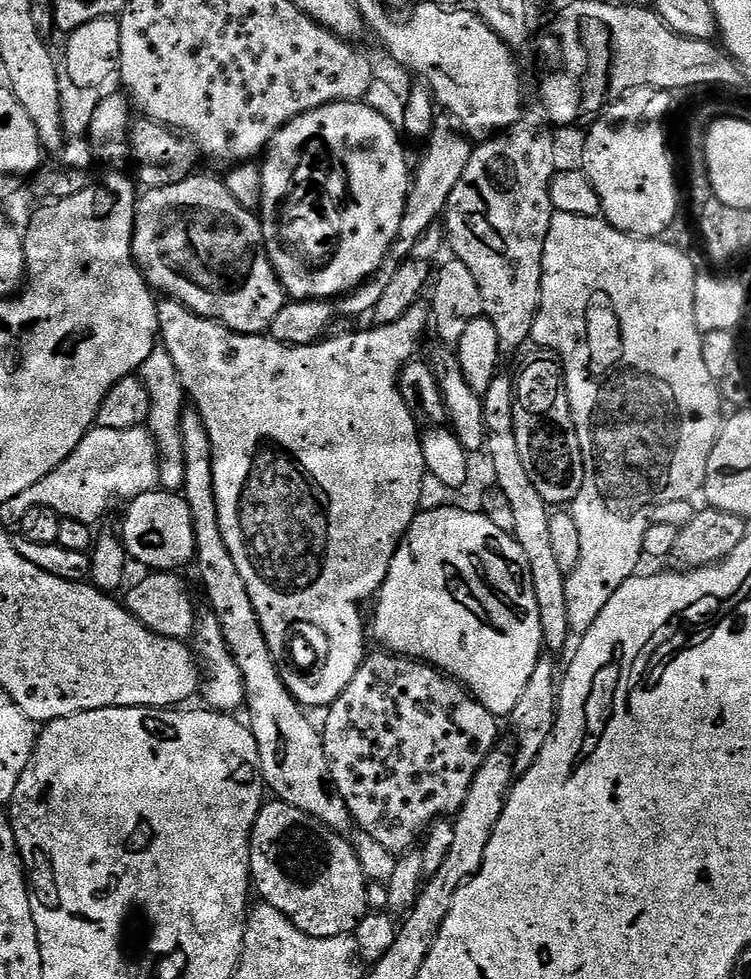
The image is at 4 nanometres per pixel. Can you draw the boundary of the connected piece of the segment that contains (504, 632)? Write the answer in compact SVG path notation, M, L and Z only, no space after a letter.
M439 508L429 512L417 511L412 524L403 540L396 547L394 558L390 562L390 570L386 574L386 582L380 587L375 597L376 617L371 617L370 632L376 635L379 647L393 655L402 656L410 660L418 660L439 668L445 676L464 685L475 696L478 703L486 706L490 714L497 718L511 717L514 706L518 706L518 698L522 698L522 690L526 690L526 682L530 682L530 674L534 674L534 666L538 666L540 657L545 651L544 635L542 634L542 618L538 618L538 597L534 595L534 578L530 578L530 566L526 562L526 554L522 546L512 537L511 532L498 530L490 518L486 518L483 511L467 512L464 508Z

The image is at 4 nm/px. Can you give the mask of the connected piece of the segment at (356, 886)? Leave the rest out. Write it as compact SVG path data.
M273 799L260 809L258 818L252 827L250 842L251 883L254 892L260 895L263 903L274 906L288 920L292 921L298 930L314 938L334 938L355 933L356 928L369 915L368 886L369 879L365 876L358 862L353 841L347 835L326 826L318 818L298 810L294 806Z

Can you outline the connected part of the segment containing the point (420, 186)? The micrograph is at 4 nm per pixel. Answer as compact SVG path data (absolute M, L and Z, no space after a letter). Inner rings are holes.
M437 126L432 129L432 134L427 141L428 150L424 154L420 165L415 165L414 175L410 180L410 191L406 210L402 214L402 226L398 228L398 238L388 251L388 257L384 259L382 266L363 284L356 287L355 292L349 292L347 296L341 296L335 303L326 300L301 300L297 302L285 303L282 310L274 318L270 335L272 339L280 344L290 344L292 346L306 346L315 344L325 335L327 328L333 327L338 313L344 318L352 316L364 316L375 313L379 300L386 286L394 279L394 274L398 266L412 255L414 246L418 246L420 239L431 230L437 227L438 221L443 217L447 207L450 193L454 191L454 186L458 186L462 173L466 171L466 166L472 157L473 141L465 133L455 127L443 128ZM336 304L336 308L335 305ZM324 332L324 333L323 333Z

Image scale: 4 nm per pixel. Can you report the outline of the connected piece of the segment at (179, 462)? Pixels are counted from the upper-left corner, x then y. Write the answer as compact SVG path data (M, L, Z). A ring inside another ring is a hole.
M157 346L142 362L138 373L140 381L150 394L147 429L152 433L158 453L160 466L160 488L179 493L184 486L184 455L182 454L182 414L186 407L186 393L178 378L178 366L174 366L174 358L163 348Z

